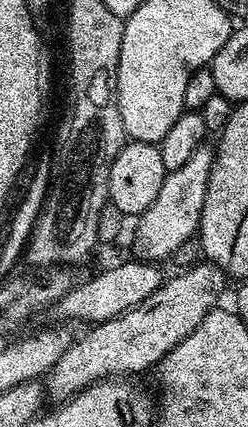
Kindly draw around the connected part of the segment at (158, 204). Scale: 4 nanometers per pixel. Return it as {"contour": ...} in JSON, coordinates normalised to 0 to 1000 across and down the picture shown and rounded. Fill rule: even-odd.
{"contour":[[[843,342],[798,344],[726,396],[681,403],[645,433],[645,452],[629,452],[629,471],[577,504],[552,506],[556,534],[540,541],[540,588],[560,609],[681,609],[726,574],[770,567],[786,557],[806,518],[806,499],[823,489],[823,452],[839,438],[847,396],[863,384],[863,354]]]}

